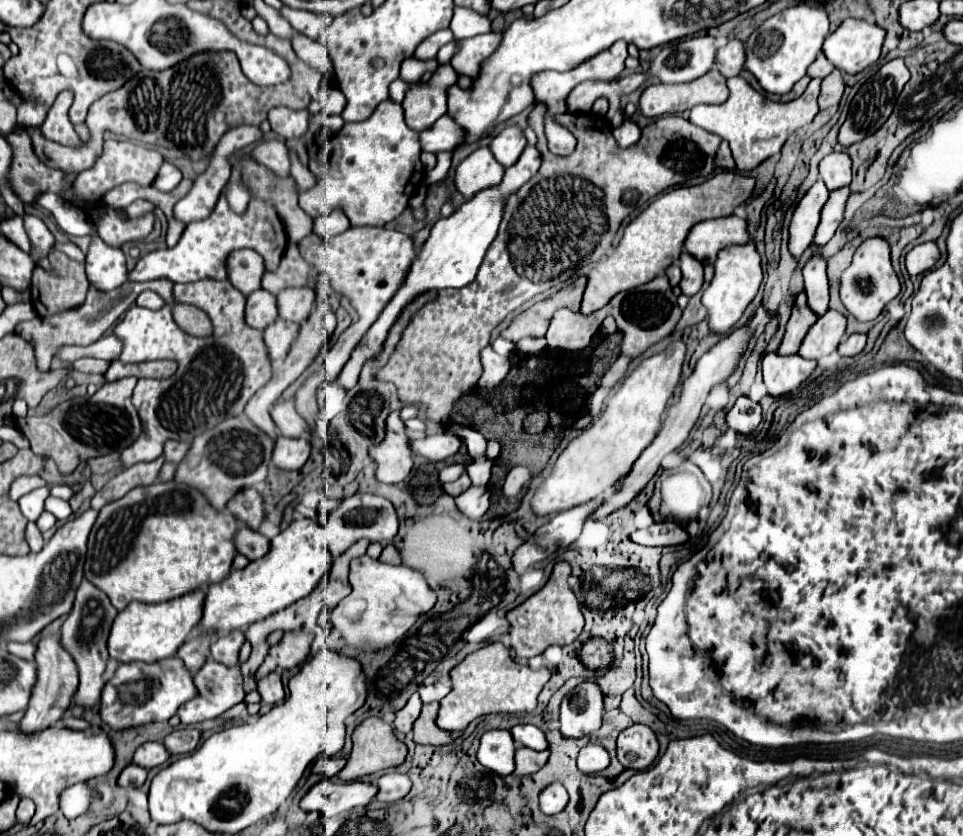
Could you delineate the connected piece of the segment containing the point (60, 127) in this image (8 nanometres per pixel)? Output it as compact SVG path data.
M60 92L58 98L54 100L54 104L50 106L50 112L42 124L42 134L54 142L60 144L68 144L68 146L78 146L80 138L74 132L74 126L68 118L68 108L72 106L72 92Z

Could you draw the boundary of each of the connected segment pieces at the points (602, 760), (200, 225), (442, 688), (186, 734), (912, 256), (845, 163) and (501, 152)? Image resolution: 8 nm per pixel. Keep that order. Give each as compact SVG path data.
M586 744L580 754L578 754L578 768L584 774L594 774L604 770L610 764L610 756L608 752L600 746L600 744Z
M220 196L214 212L206 220L196 220L186 224L184 234L180 242L174 248L164 248L164 250L154 250L144 254L134 270L128 272L128 280L154 280L154 278L170 278L174 282L196 282L200 278L214 278L214 280L224 280L226 268L224 260L232 250L238 248L252 248L258 254L264 256L266 270L276 270L284 248L286 248L286 230L274 212L274 208L268 202L262 202L252 196L248 210L244 214L234 214L228 208L228 202L224 196Z
M436 682L436 684L430 684L430 686L424 686L418 690L420 692L420 698L422 702L440 702L448 692L450 692L450 686L444 684L444 682Z
M182 728L170 732L162 744L170 754L190 754L192 750L196 750L198 742L200 742L200 732L196 728Z
M924 242L914 246L908 256L906 256L906 268L910 272L912 278L916 278L918 274L930 270L940 258L940 250L936 246L936 242Z
M832 152L820 162L820 176L828 190L848 186L852 180L852 158L846 152Z
M518 126L504 128L490 142L490 150L494 152L494 156L498 156L498 162L502 162L502 166L506 166L506 168L512 166L520 158L524 148L526 148L526 136L524 136L522 128L518 128Z

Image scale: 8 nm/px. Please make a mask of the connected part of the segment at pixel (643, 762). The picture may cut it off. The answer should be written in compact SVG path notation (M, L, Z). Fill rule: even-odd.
M632 724L618 736L618 760L624 768L646 770L658 756L658 740L650 726Z

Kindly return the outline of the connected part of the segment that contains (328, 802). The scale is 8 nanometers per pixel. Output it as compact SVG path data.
M324 778L312 792L304 798L304 810L316 810L324 816L336 816L344 810L352 810L354 806L368 804L378 786L366 782L338 782Z

